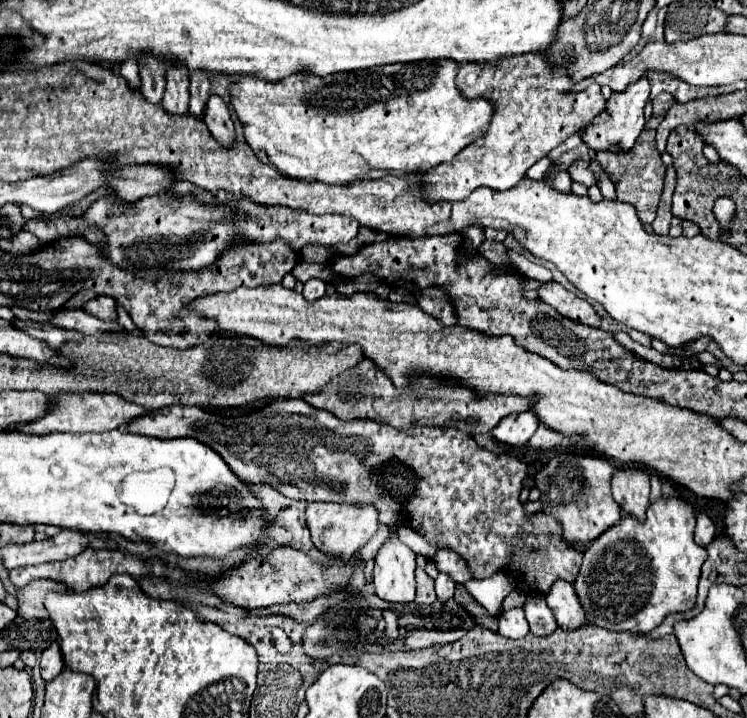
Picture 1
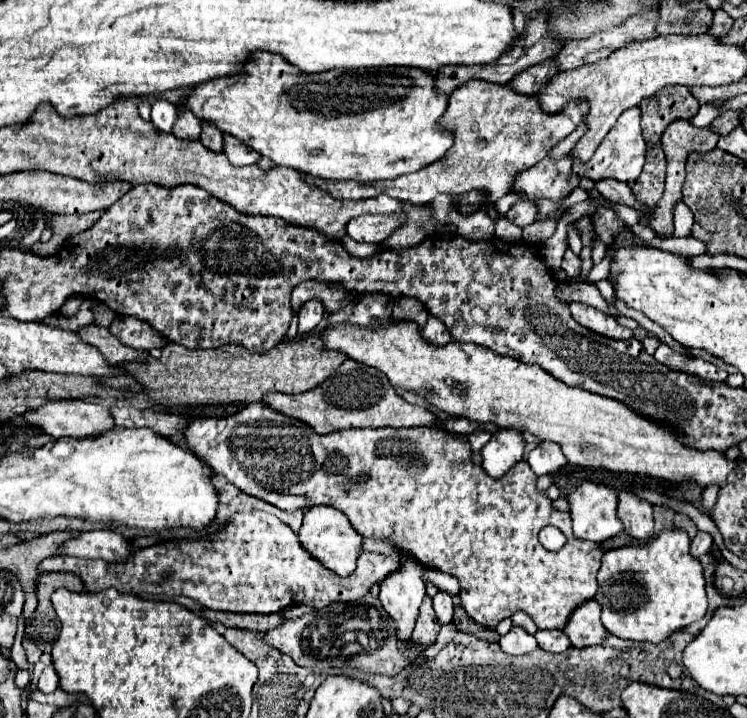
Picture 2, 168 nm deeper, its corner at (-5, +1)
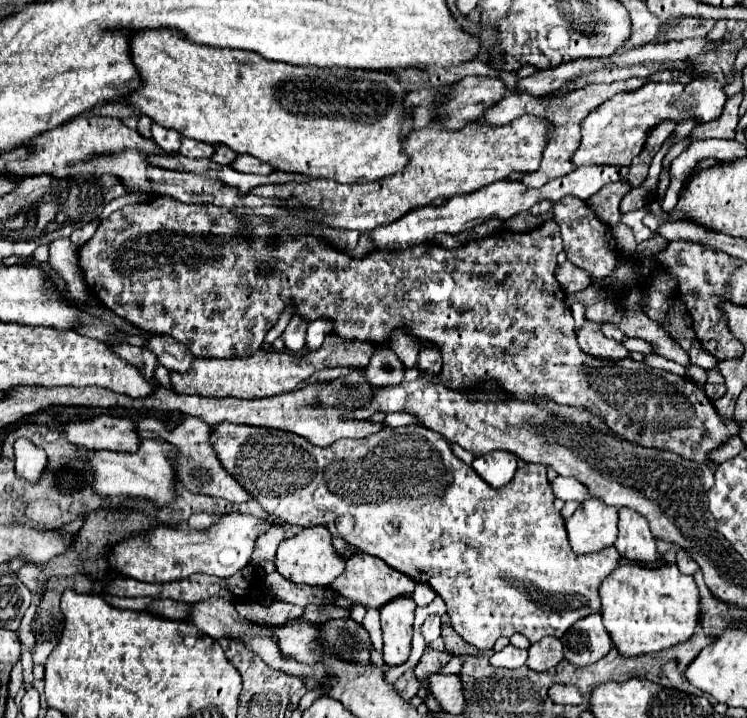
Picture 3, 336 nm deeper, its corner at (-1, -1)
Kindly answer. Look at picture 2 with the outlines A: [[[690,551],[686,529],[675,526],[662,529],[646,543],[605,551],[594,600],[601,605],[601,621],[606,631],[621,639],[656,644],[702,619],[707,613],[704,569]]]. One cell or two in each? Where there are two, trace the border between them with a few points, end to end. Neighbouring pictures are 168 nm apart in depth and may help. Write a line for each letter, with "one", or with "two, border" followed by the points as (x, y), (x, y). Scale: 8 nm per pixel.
A: one

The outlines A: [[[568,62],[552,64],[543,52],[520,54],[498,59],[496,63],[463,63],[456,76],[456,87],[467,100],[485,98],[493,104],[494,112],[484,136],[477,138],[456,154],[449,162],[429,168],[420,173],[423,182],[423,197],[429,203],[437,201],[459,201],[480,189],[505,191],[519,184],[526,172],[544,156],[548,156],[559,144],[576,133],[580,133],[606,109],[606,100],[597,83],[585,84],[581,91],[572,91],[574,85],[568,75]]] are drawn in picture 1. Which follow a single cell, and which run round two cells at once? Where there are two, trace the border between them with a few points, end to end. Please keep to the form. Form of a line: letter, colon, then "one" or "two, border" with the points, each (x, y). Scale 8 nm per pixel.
A: one

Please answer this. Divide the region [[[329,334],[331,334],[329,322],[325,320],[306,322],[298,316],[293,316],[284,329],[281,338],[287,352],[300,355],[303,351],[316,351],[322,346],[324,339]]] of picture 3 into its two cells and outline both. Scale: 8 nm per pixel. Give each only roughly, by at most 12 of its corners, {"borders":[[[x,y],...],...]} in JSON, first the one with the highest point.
{"borders":[[[293,316],[281,338],[290,354],[305,350],[308,322]],[[325,320],[308,322],[305,352],[316,351],[331,334]]]}

